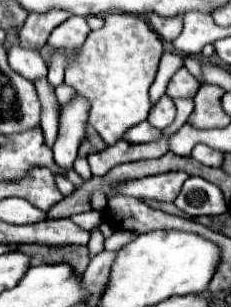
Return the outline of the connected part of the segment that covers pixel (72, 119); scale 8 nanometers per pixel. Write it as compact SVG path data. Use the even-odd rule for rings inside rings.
M75 96L67 106L63 106L61 122L59 122L59 136L53 146L55 164L63 170L65 178L75 188L81 188L85 182L73 168L81 138L85 136L85 124L87 124L87 100L83 100L81 96Z

